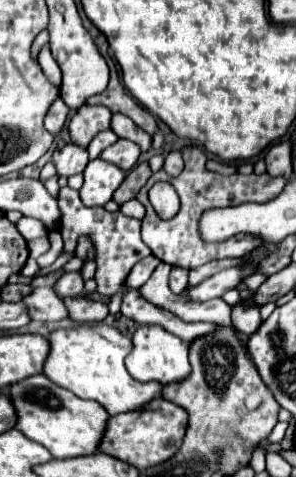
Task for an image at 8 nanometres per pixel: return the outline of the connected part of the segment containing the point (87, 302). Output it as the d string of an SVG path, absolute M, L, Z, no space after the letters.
M79 293L75 297L65 297L63 303L69 309L69 317L79 323L101 323L109 313L105 303L93 301L87 293Z

